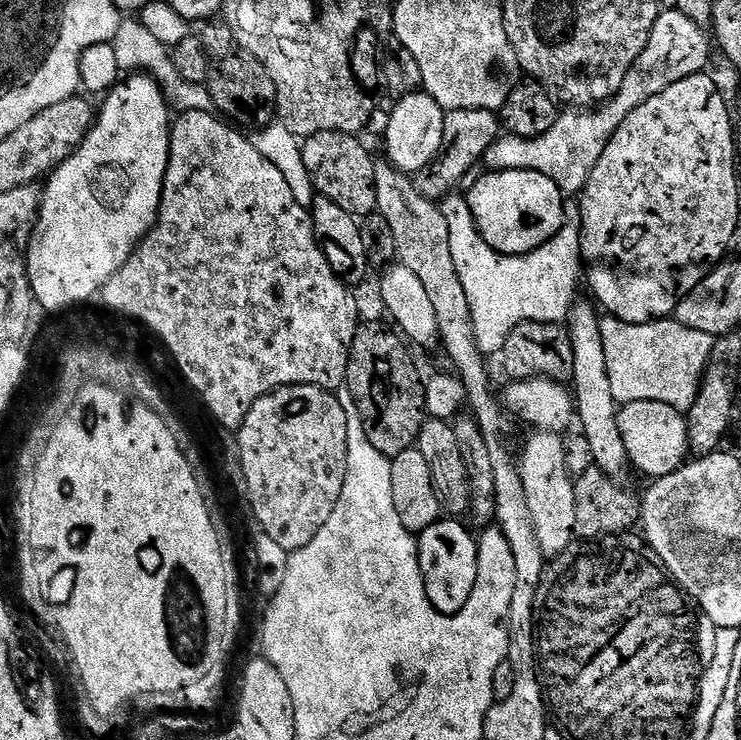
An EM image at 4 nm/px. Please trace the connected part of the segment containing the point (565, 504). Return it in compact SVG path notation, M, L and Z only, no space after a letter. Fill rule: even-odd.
M541 430L529 433L524 453L518 456L522 486L526 486L526 503L530 505L530 519L534 522L534 534L538 534L538 546L542 546L542 554L546 558L555 558L561 556L578 536L574 476L568 473L565 437L561 433Z

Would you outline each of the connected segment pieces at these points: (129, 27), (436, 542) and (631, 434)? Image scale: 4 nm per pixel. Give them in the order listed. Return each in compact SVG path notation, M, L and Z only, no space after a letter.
M140 18L121 19L116 37L110 41L114 46L114 55L118 57L118 66L121 73L130 74L133 72L147 72L159 84L160 89L164 91L164 99L168 101L169 109L177 113L182 112L212 112L212 99L204 84L195 84L186 82L182 74L172 61L172 53L169 45L163 44L146 25L140 21Z
M441 518L431 524L425 532L419 533L420 569L426 586L426 598L442 614L453 616L458 614L470 602L470 594L474 594L474 586L478 582L478 566L480 565L480 549L475 535L468 533L468 528L456 518Z
M639 400L623 405L619 409L620 433L622 442L626 446L626 454L631 465L640 472L645 472L648 478L659 478L676 472L683 468L690 456L688 446L688 422L685 413L680 412L674 406L666 406L666 402L650 402L649 400Z

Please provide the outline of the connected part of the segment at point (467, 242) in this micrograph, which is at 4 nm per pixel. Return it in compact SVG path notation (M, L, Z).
M449 194L439 201L440 213L442 218L446 218L446 227L450 229L450 254L454 254L454 266L458 266L458 278L462 278L462 286L466 289L466 302L470 302L470 318L474 318L474 338L478 338L478 346L485 357L495 357L506 346L506 338L510 338L510 330L514 330L514 326L522 326L522 322L542 322L543 324L564 324L568 319L568 311L577 301L576 287L582 284L582 257L580 254L580 214L577 205L572 202L565 203L564 206L564 225L562 230L558 230L558 234L554 234L554 238L550 238L550 242L546 242L542 246L538 246L538 250L528 252L525 256L504 256L500 252L495 252L492 247L482 238L482 234L478 230L478 226L474 222L474 214L470 210L467 199L463 195Z

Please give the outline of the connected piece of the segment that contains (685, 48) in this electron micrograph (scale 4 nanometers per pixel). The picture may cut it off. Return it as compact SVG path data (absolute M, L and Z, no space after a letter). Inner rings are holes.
M661 11L658 22L654 22L654 30L650 30L646 50L642 50L634 66L630 66L626 82L622 82L622 90L618 90L618 94L587 110L561 111L554 126L550 126L550 130L541 136L501 135L492 143L490 150L486 150L483 167L493 172L530 170L546 174L546 178L550 178L550 182L559 188L564 184L581 184L585 187L594 166L598 166L598 158L602 158L602 150L606 150L610 138L618 134L618 126L622 126L622 122L626 122L626 118L630 118L642 102L650 102L654 94L662 94L662 90L674 86L674 82L701 75L707 69L704 67L708 64L708 55L714 52L709 33L686 14L671 11Z

